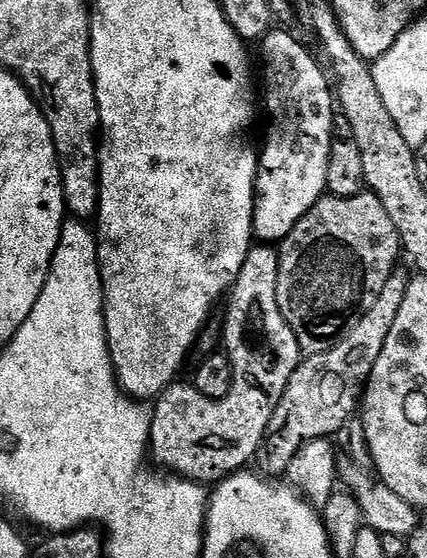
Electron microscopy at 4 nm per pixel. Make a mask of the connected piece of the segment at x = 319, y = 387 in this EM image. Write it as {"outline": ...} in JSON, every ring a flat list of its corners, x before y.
{"outline":[[394,268,391,278,387,278,387,286,383,286,379,298,375,298,375,306,363,314,355,330,351,330,343,342,331,346,331,350,306,355,295,374,291,374,291,382,287,382,287,390,283,390,283,398,279,398,279,406,275,406,275,414,271,414,271,422,255,457,255,468,260,475,284,477,291,466,291,458,295,458,302,446,312,440,336,437,336,432,341,432,358,411,371,370,375,370,375,362,379,362,379,354,383,354,387,334,391,334,399,306,403,306,403,294,407,294,411,276,403,268]]}

